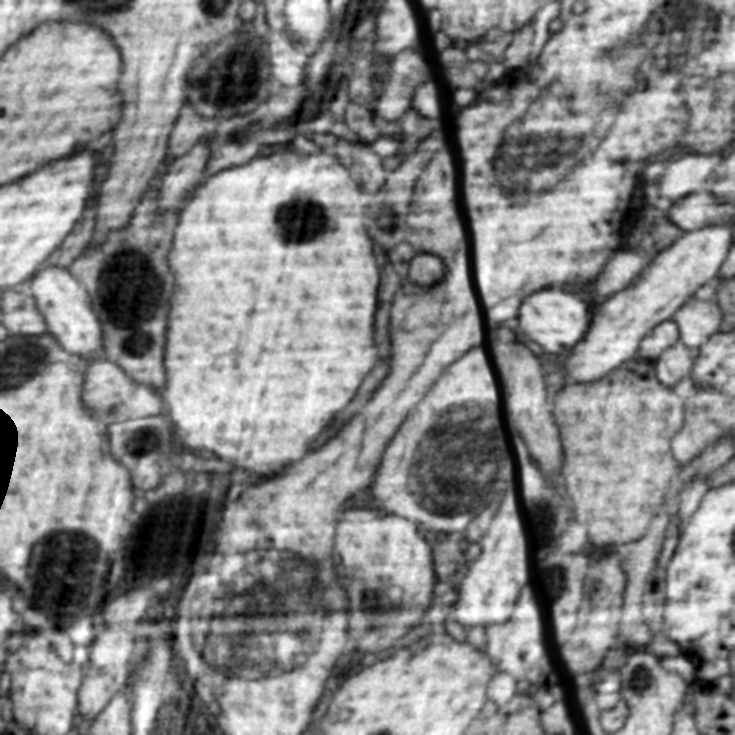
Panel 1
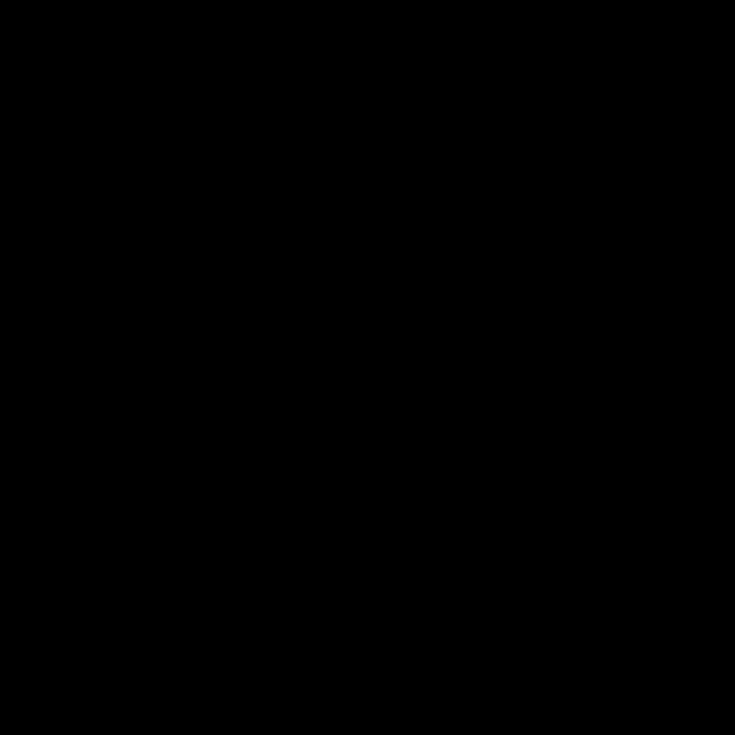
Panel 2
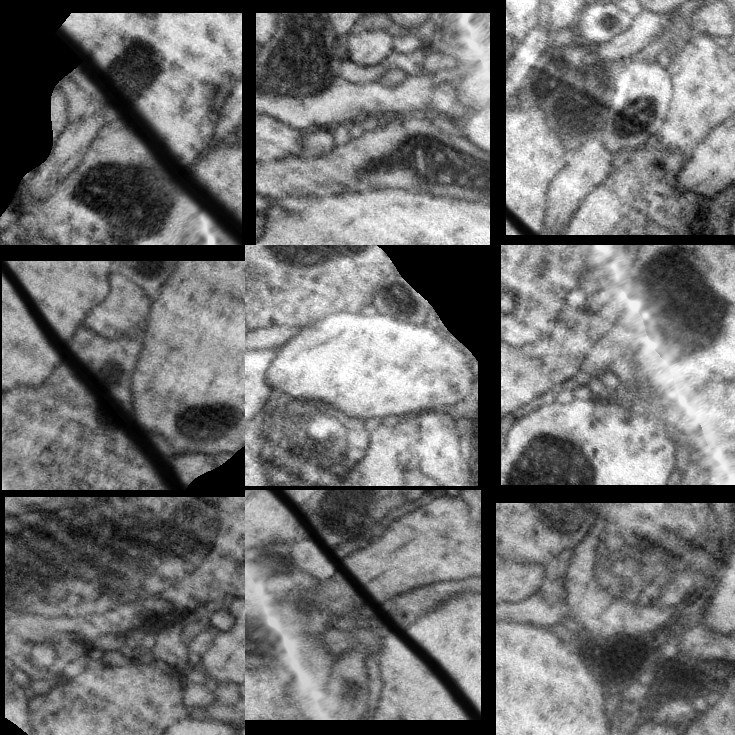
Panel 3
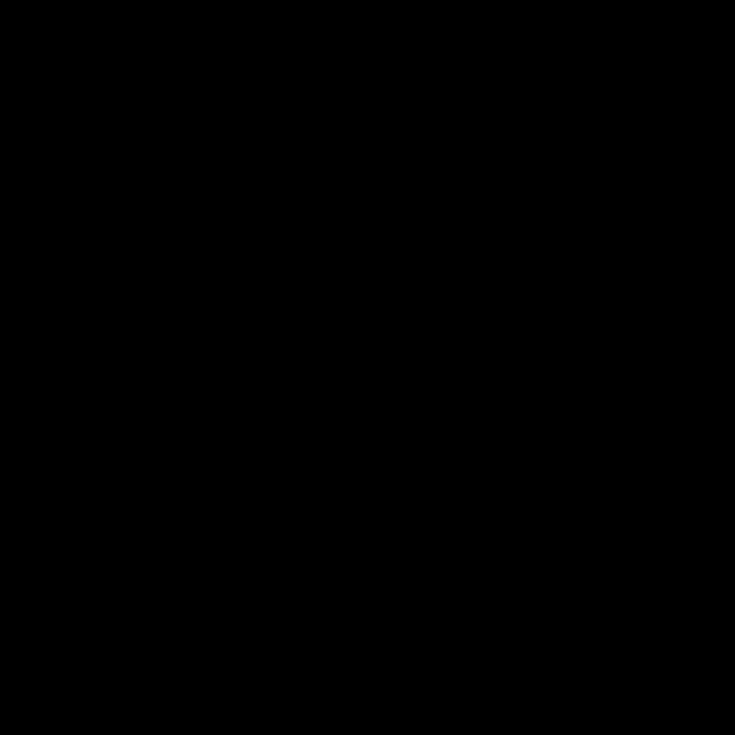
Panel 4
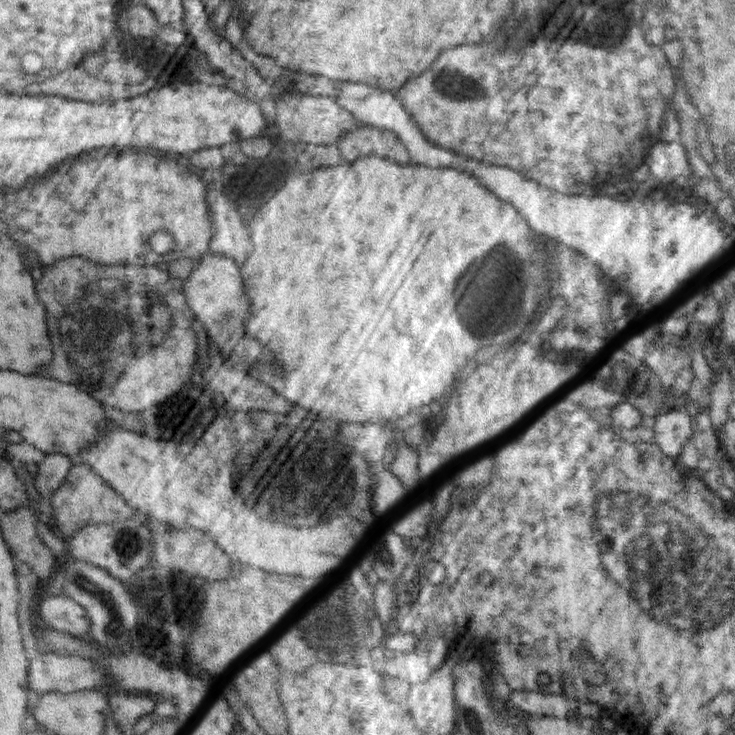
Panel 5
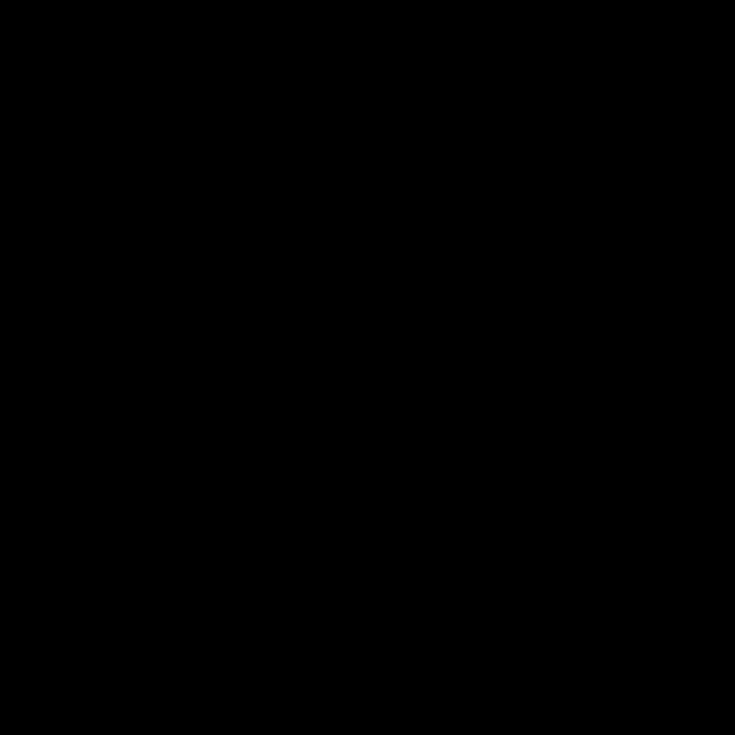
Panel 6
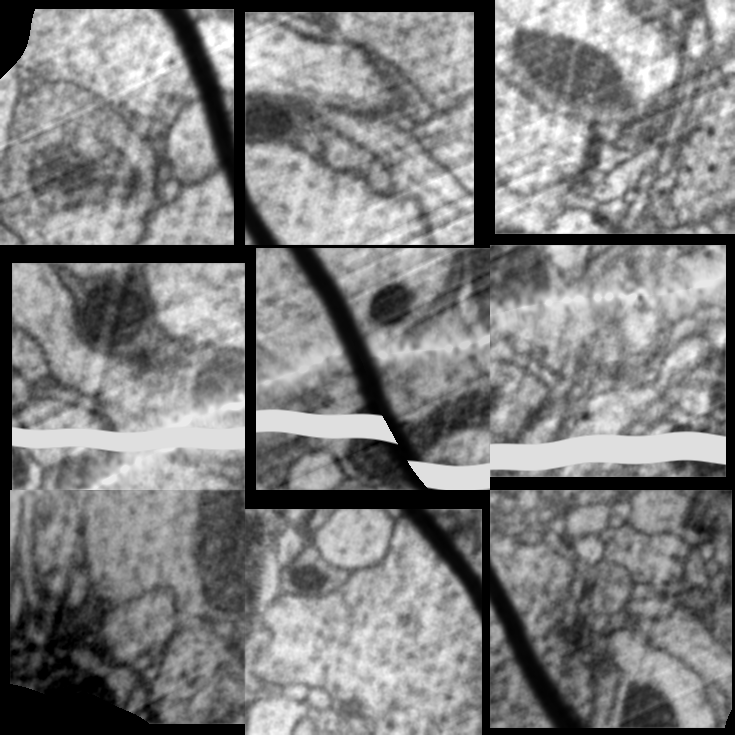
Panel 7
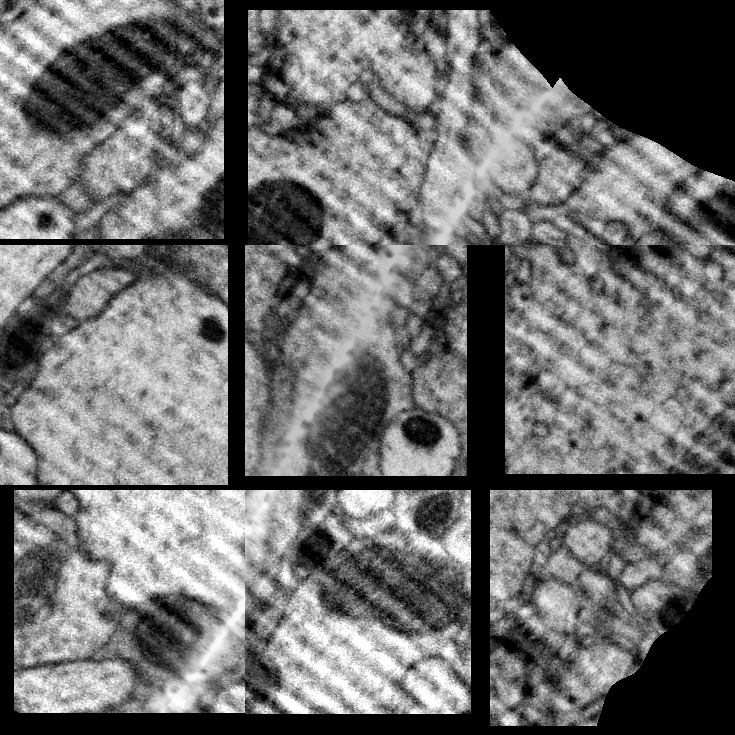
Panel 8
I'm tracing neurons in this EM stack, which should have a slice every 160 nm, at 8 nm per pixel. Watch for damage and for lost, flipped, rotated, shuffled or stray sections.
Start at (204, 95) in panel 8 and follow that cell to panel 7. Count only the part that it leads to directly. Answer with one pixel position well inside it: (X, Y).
(626, 176)

